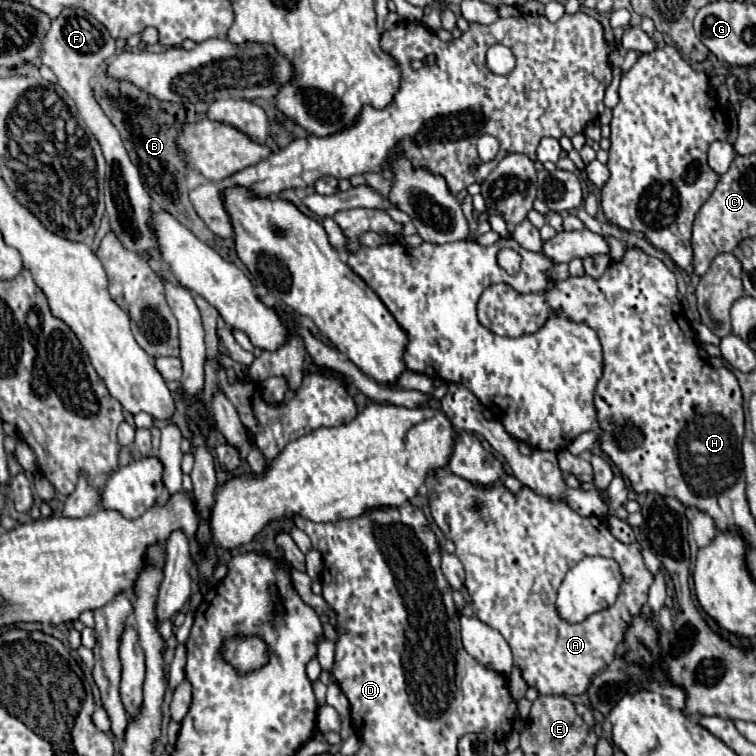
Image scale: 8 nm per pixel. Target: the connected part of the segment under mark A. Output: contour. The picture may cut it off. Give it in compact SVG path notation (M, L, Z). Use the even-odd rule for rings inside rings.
M438 470L434 478L428 478L426 486L430 490L432 518L444 532L444 536L456 544L456 556L464 564L466 588L472 598L474 614L506 638L514 654L514 666L522 670L526 684L538 688L540 694L584 694L592 676L598 670L604 670L604 664L608 666L610 660L616 656L626 626L636 614L640 614L642 606L648 600L652 574L644 566L640 544L622 544L610 534L604 520L592 522L590 518L582 518L574 510L570 510L566 502L550 502L548 498L534 494L526 486L518 494L512 494L502 484L478 486L452 474L450 470ZM588 554L600 554L616 560L626 582L612 608L588 616L582 624L568 624L556 614L556 590L566 572Z

